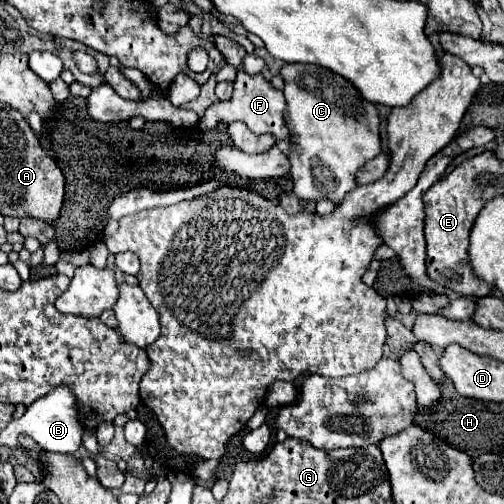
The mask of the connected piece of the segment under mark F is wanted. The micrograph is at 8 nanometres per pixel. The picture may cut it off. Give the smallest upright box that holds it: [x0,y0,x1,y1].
[197,37,289,141]

